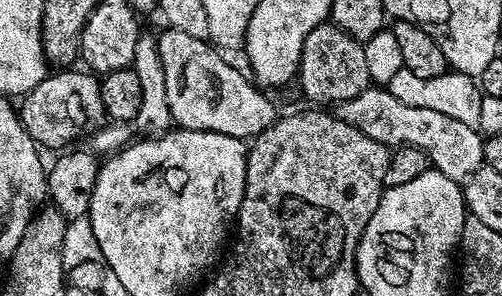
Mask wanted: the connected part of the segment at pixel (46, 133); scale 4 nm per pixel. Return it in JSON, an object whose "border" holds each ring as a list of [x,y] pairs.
{"border":[[[58,70],[55,71],[53,74],[47,75],[46,79],[40,81],[40,83],[37,86],[35,86],[33,90],[27,92],[24,99],[21,101],[20,115],[22,117],[22,124],[28,130],[28,134],[32,137],[34,143],[41,146],[43,149],[62,148],[62,147],[63,147],[62,149],[65,149],[67,146],[70,146],[70,145],[65,146],[65,144],[72,143],[73,140],[76,139],[77,136],[81,134],[81,132],[83,132],[83,134],[97,132],[98,129],[101,128],[103,124],[107,123],[108,117],[106,115],[106,107],[104,106],[104,102],[102,101],[102,86],[99,77],[97,75],[91,74],[89,71],[86,70],[81,70],[82,72],[74,72],[74,71],[75,70]]]}

